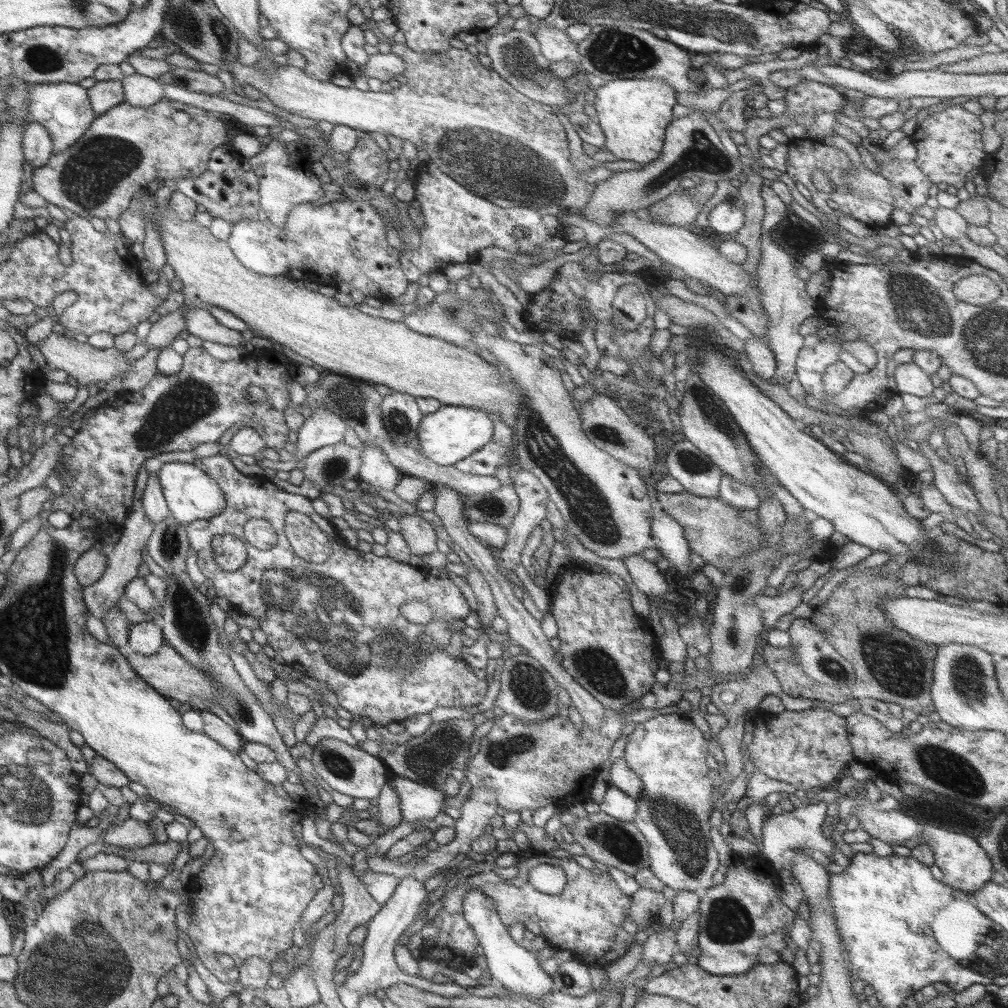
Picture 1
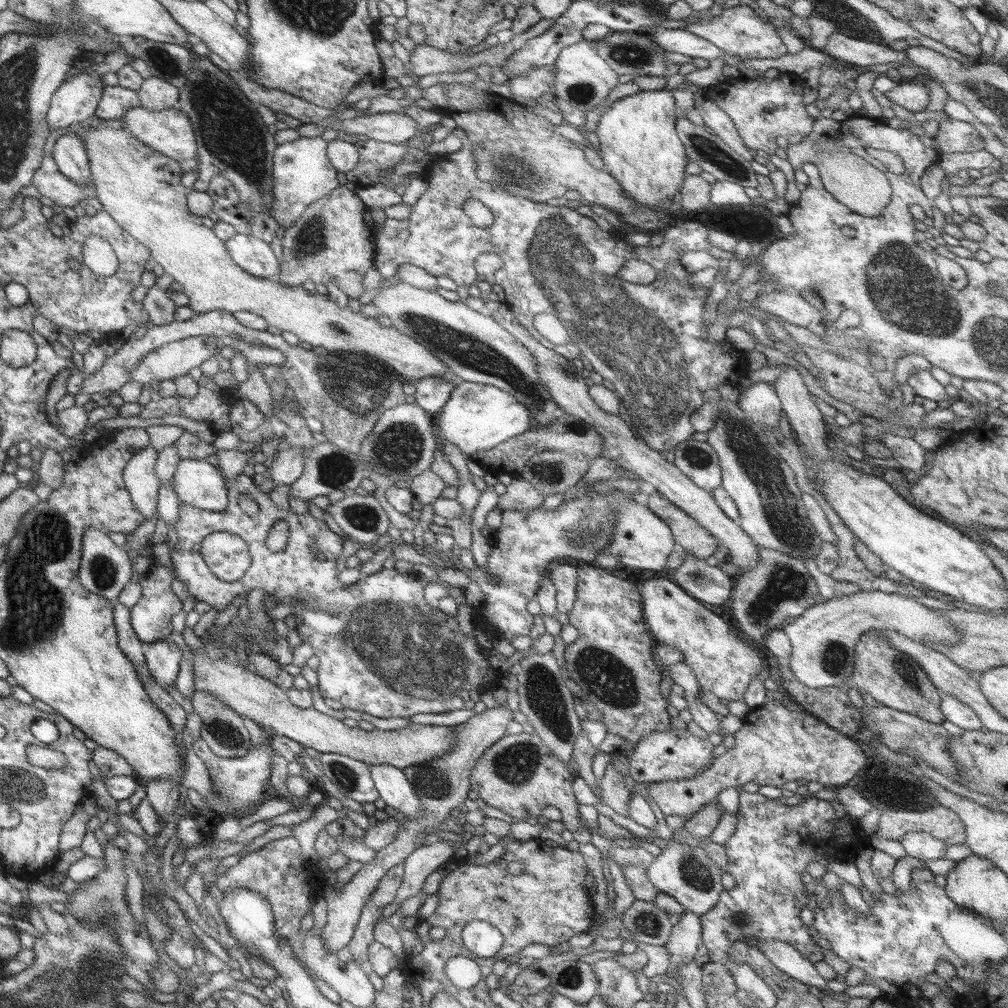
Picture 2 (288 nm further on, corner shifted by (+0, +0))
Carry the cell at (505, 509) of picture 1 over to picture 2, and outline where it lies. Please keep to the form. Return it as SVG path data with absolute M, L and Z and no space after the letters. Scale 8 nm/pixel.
M513 478L507 486L505 492L499 496L495 508L501 512L513 510L513 512L533 512L541 508L543 496L525 480Z

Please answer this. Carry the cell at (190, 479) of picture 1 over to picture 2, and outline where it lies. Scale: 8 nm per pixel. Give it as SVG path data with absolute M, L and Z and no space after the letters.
M179 460L173 478L173 492L177 494L177 500L181 506L199 508L203 512L223 512L227 506L227 486L221 470L211 466L207 460Z

